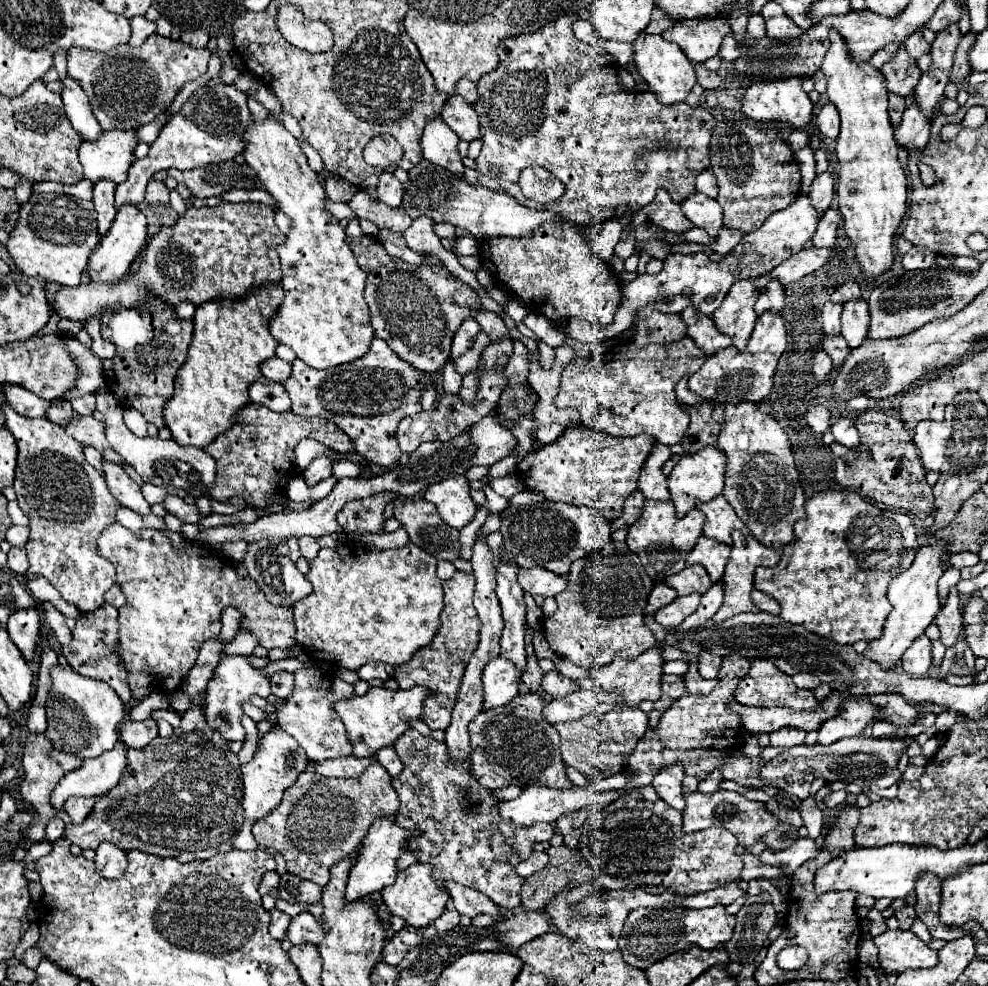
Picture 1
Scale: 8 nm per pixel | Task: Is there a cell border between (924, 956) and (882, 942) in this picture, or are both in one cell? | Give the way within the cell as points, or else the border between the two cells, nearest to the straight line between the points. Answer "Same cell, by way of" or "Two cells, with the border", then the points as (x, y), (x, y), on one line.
Same cell, by way of (909, 946)

